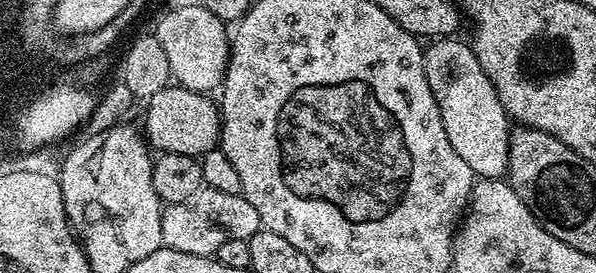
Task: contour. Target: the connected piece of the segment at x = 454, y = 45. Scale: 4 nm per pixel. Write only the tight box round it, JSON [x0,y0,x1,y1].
[424,39,512,179]

